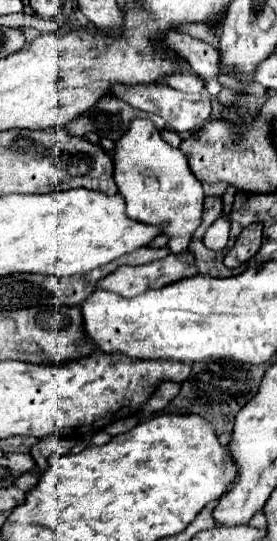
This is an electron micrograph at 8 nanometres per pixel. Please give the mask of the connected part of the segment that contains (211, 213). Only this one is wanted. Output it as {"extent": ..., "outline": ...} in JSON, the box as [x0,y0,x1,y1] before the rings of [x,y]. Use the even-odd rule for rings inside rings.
{"extent":[194,196,224,238],"outline":[[[208,196],[204,200],[204,212],[202,212],[202,224],[198,226],[198,230],[194,232],[194,238],[202,238],[204,232],[208,230],[208,226],[212,222],[216,222],[220,216],[224,216],[224,210],[222,210],[222,200],[220,198],[214,198],[214,196]]]}

